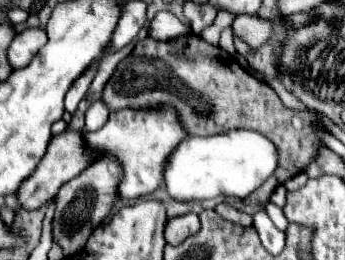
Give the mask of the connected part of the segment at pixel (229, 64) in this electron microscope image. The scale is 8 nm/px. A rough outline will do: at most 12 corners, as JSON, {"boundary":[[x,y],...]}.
{"boundary":[[195,33],[117,65],[109,111],[171,105],[189,135],[259,129],[279,165],[245,205],[301,173],[311,113]]}

